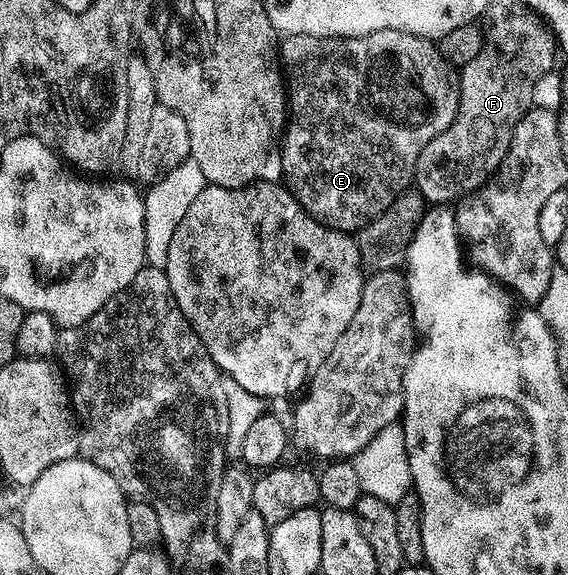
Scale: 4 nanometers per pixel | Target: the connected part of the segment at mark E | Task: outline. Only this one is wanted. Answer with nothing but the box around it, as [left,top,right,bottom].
[278,30,460,232]

